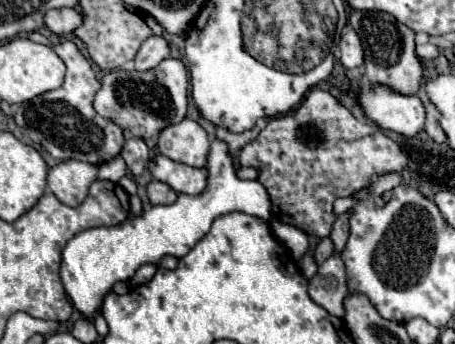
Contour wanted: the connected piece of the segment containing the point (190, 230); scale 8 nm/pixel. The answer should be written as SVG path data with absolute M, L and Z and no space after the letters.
M215 139L211 143L207 167L207 187L197 197L179 195L171 205L155 205L149 211L143 211L141 215L113 227L85 229L67 241L61 259L61 281L73 301L73 307L89 321L95 321L95 317L101 313L103 299L107 293L111 293L117 281L131 279L141 265L157 265L163 255L173 255L177 259L187 255L195 243L209 233L215 217L233 211L243 211L263 221L271 217L271 199L265 187L259 181L241 181L235 175L231 155L227 153L227 145L223 141Z

